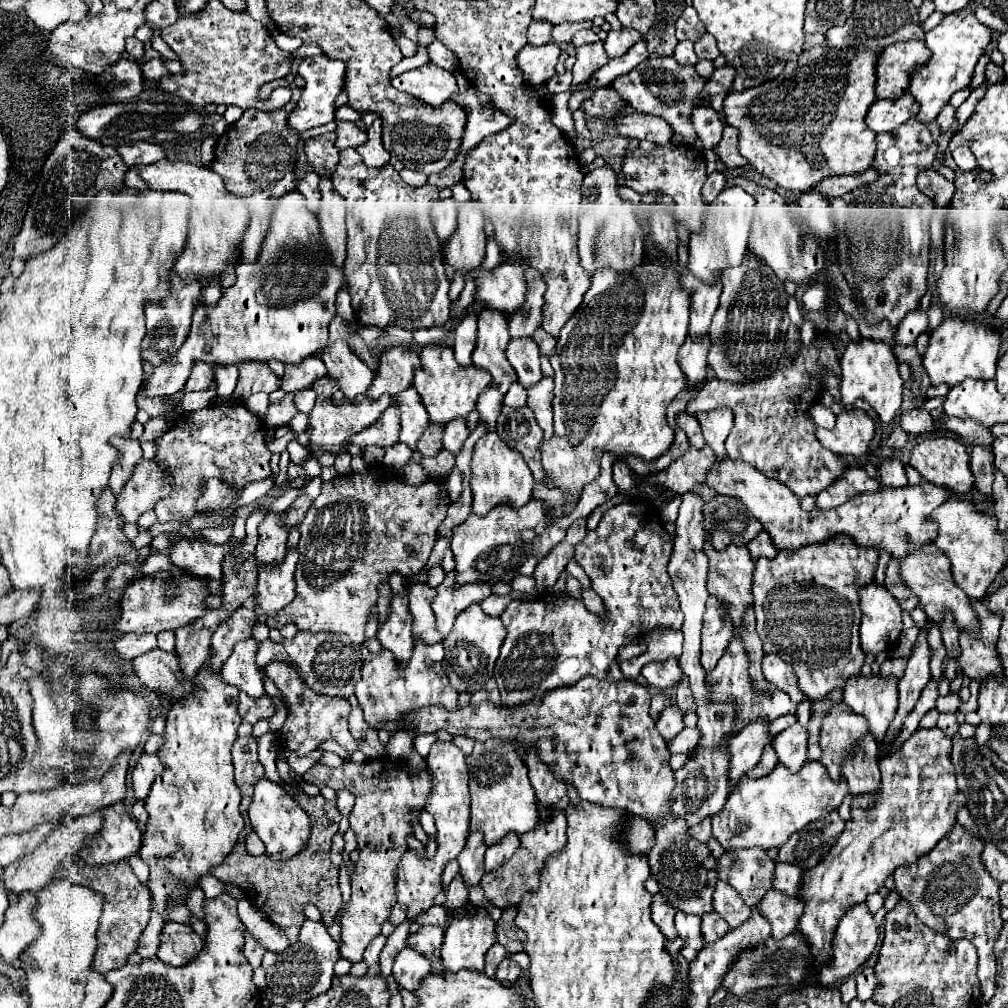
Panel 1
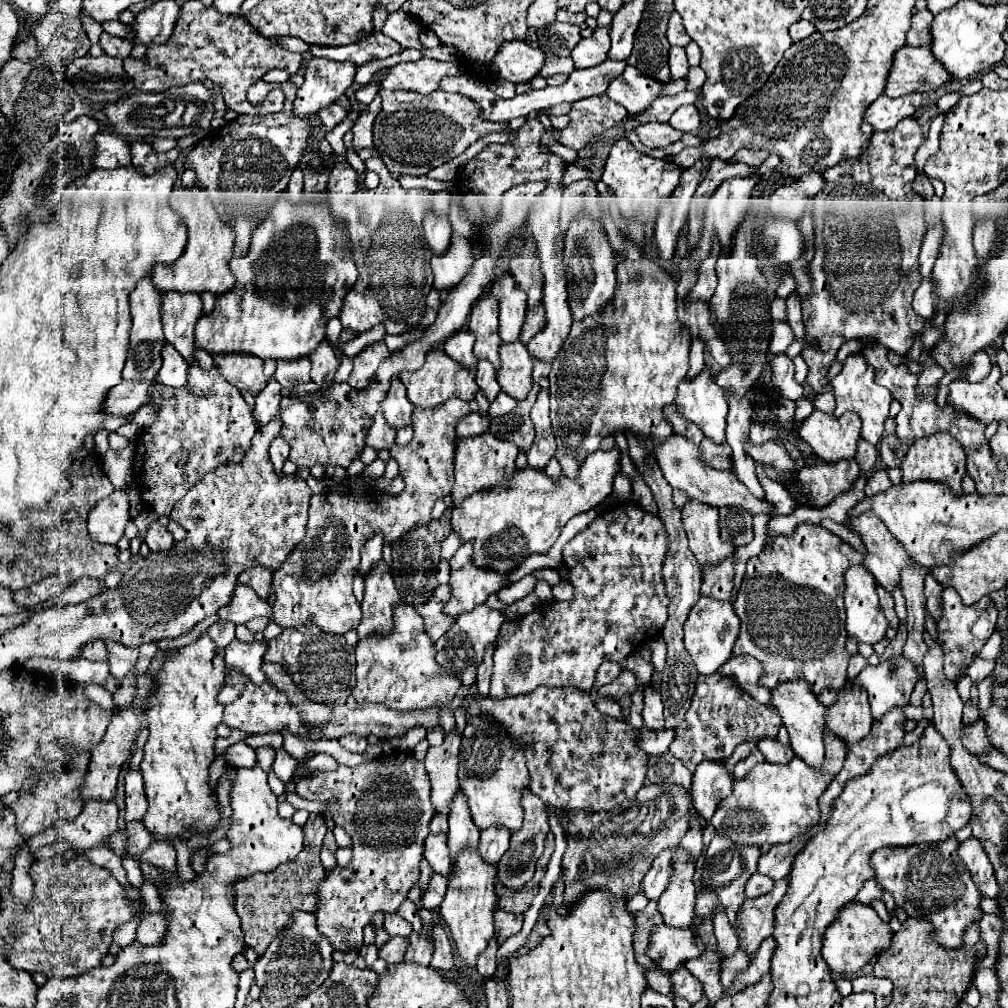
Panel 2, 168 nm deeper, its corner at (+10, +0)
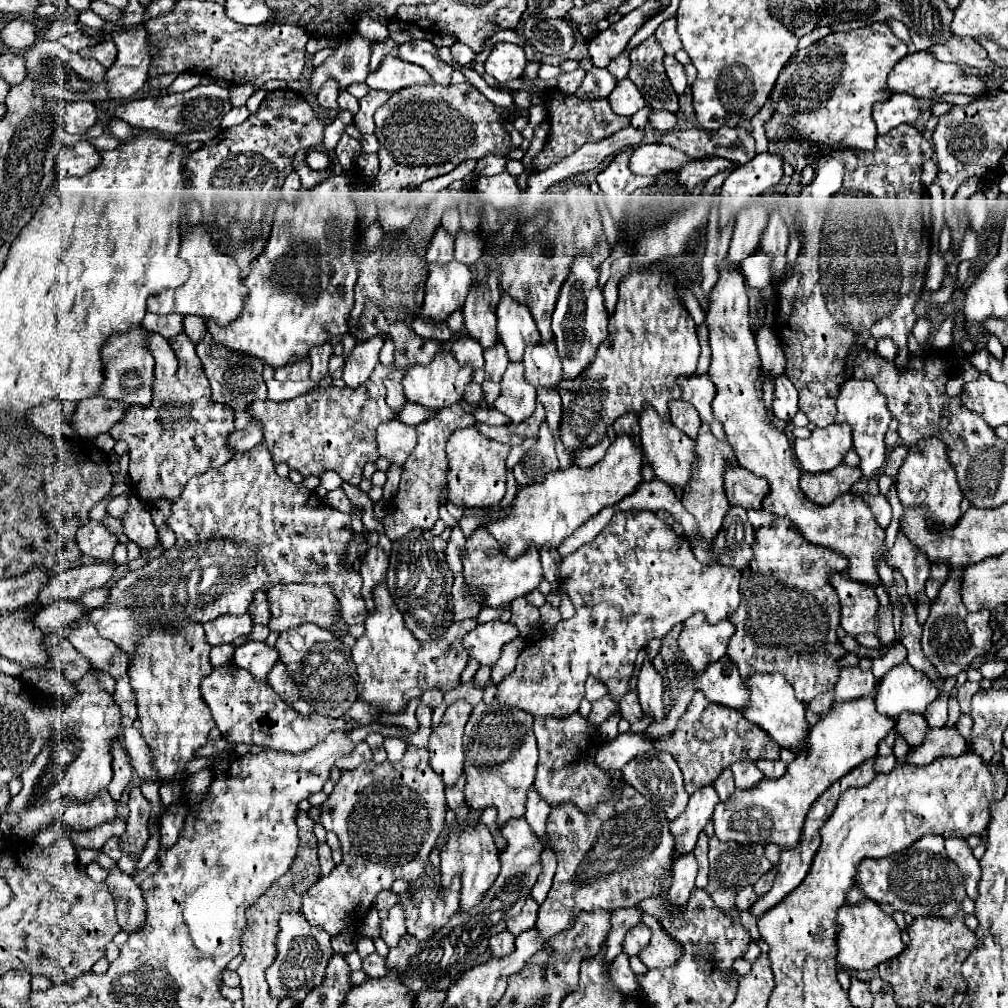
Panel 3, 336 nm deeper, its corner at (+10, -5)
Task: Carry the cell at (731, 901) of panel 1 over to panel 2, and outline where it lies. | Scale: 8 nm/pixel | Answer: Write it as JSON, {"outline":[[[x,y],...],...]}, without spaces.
{"outline":[[[717,906],[717,912],[713,916],[713,924],[715,924],[715,938],[717,938],[717,952],[721,952],[721,956],[733,956],[739,948],[739,938],[735,934],[735,930],[731,928],[725,908]]]}

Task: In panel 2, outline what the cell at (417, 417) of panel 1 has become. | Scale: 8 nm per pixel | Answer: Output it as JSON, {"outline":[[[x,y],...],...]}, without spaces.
{"outline":[[[393,376],[391,388],[389,388],[385,400],[381,402],[381,412],[385,414],[387,422],[393,428],[405,428],[407,424],[411,424],[413,404],[409,404],[409,398],[405,396],[405,386],[399,380],[399,376]]]}

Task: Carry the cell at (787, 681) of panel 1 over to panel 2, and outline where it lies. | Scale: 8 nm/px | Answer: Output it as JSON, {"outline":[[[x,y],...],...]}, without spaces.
{"outline":[[[731,656],[727,664],[719,668],[719,674],[729,678],[739,690],[749,694],[759,704],[769,704],[771,690],[759,686],[759,676],[763,674],[763,664],[753,656]]]}

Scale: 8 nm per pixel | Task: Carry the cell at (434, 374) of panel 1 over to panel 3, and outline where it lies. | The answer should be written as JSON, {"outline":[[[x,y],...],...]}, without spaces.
{"outline":[[[441,349],[441,351],[437,351],[437,355],[433,357],[433,361],[429,365],[411,367],[405,373],[405,377],[401,379],[401,383],[403,383],[403,389],[405,389],[407,401],[423,405],[431,411],[437,411],[437,409],[443,409],[443,407],[449,407],[449,405],[461,401],[465,387],[471,383],[471,379],[473,379],[471,369],[457,365],[457,361],[449,353],[449,349]]]}

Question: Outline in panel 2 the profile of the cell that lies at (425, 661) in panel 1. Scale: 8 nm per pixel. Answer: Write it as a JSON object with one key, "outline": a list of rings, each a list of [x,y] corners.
{"outline":[[[395,606],[391,634],[375,634],[359,640],[355,654],[357,686],[353,688],[353,698],[357,702],[385,704],[395,710],[431,708],[433,704],[453,700],[461,686],[461,680],[455,674],[449,674],[435,662],[435,642],[427,636],[423,620],[413,606]]]}

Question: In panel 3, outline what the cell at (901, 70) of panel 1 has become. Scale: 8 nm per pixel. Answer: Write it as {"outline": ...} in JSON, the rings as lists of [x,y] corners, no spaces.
{"outline":[[[915,51],[915,53],[909,53],[905,59],[901,59],[889,73],[887,87],[891,93],[909,93],[919,99],[921,97],[935,99],[935,97],[941,97],[947,93],[979,95],[979,93],[987,91],[985,81],[981,77],[961,77],[961,69],[957,69],[955,63],[941,63],[929,51]]]}

